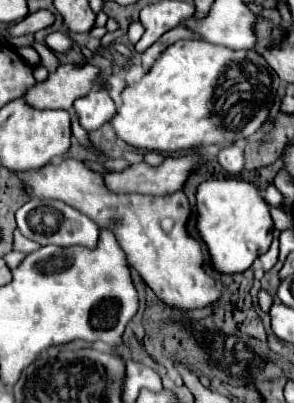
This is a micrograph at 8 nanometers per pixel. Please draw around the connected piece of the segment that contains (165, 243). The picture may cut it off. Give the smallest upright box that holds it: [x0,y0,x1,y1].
[18,158,222,308]

